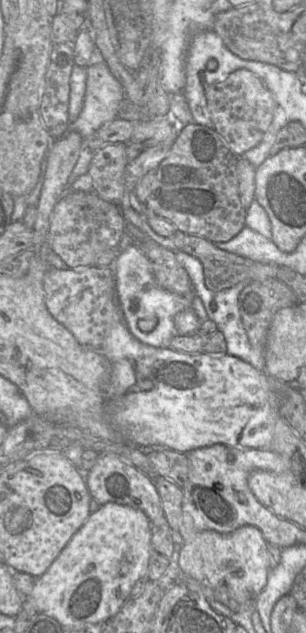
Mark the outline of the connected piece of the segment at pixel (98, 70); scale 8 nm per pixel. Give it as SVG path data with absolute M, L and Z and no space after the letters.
M101 59L87 67L86 92L83 108L78 118L70 123L70 129L78 132L83 140L90 138L103 124L117 117L125 100L122 86L110 71L106 62Z

